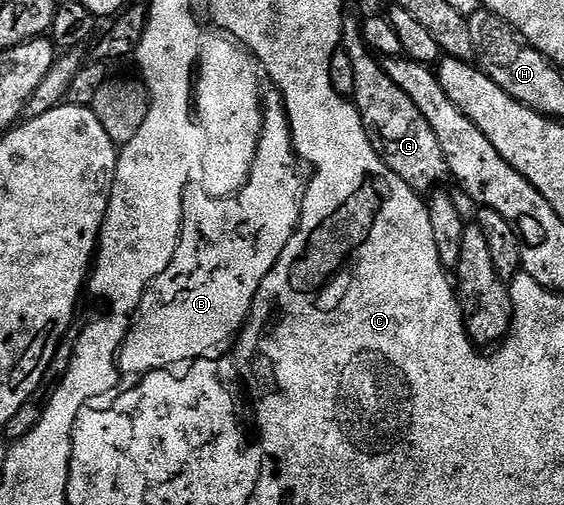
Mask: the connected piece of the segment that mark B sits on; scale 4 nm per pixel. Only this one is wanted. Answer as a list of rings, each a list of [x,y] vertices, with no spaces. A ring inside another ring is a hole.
[[[266,92],[263,97],[261,138],[245,186],[232,197],[215,199],[198,192],[197,197],[187,195],[183,199],[181,238],[173,251],[171,268],[153,289],[149,289],[149,297],[145,297],[141,313],[137,313],[137,329],[133,329],[128,344],[125,344],[120,371],[150,370],[172,361],[182,361],[185,357],[200,358],[211,351],[211,347],[224,341],[232,342],[249,320],[253,300],[263,279],[271,267],[275,267],[279,255],[283,255],[283,247],[287,247],[291,235],[297,230],[297,222],[301,220],[303,177],[301,181],[297,174],[299,158],[293,152],[285,100],[280,92],[272,92]]]

